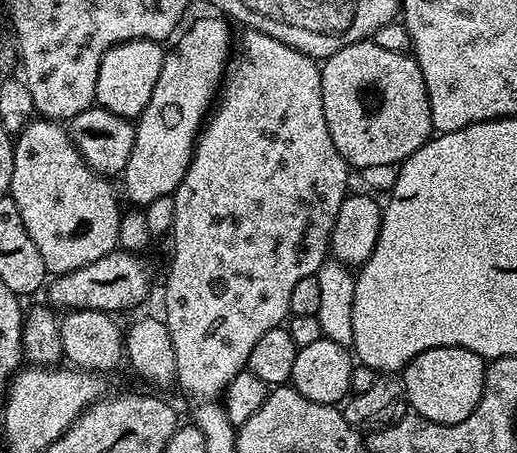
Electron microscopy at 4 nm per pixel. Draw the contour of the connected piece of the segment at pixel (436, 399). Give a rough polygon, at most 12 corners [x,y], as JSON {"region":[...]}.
{"region":[[432,348],[400,371],[407,407],[451,426],[482,398],[484,360]]}

